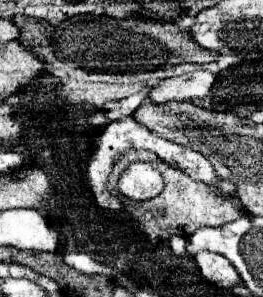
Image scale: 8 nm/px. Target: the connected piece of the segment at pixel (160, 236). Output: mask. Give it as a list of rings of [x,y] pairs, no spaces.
[[[129,152],[125,156],[119,156],[119,160],[115,162],[115,168],[111,172],[111,180],[109,180],[111,188],[117,186],[119,178],[121,178],[121,172],[133,162],[151,162],[163,174],[163,180],[165,180],[165,188],[163,188],[161,196],[155,196],[149,204],[149,208],[165,208],[165,214],[153,214],[153,212],[147,212],[147,210],[129,212],[129,214],[133,214],[137,226],[145,232],[145,236],[151,242],[155,242],[155,240],[165,240],[167,242],[171,234],[189,236],[199,226],[223,226],[223,224],[227,224],[231,220],[237,220],[239,216],[245,214],[245,208],[237,202],[235,184],[227,184],[225,180],[221,180],[219,188],[199,184],[199,182],[191,180],[187,174],[183,174],[183,172],[179,172],[179,170],[167,166],[167,164],[161,164],[161,160],[151,152]]]

